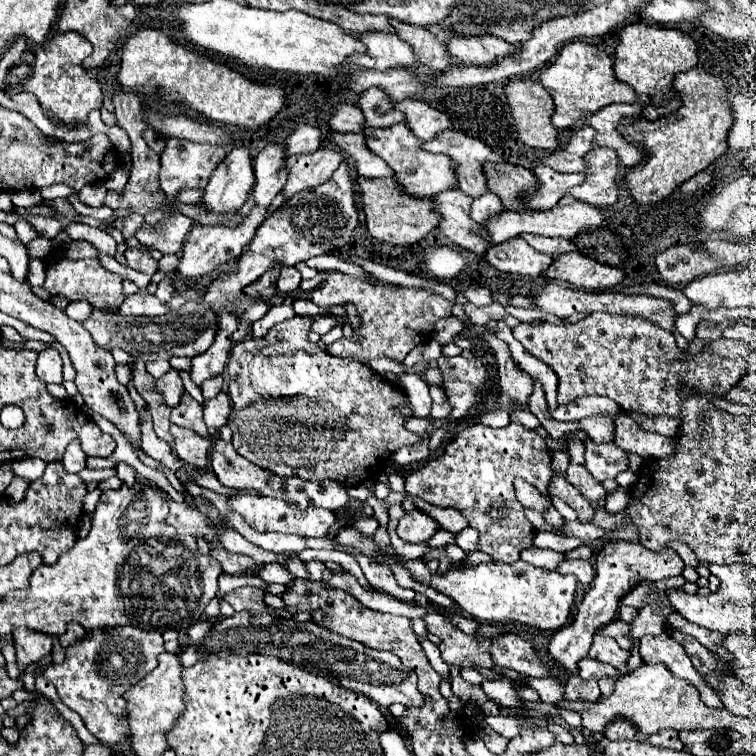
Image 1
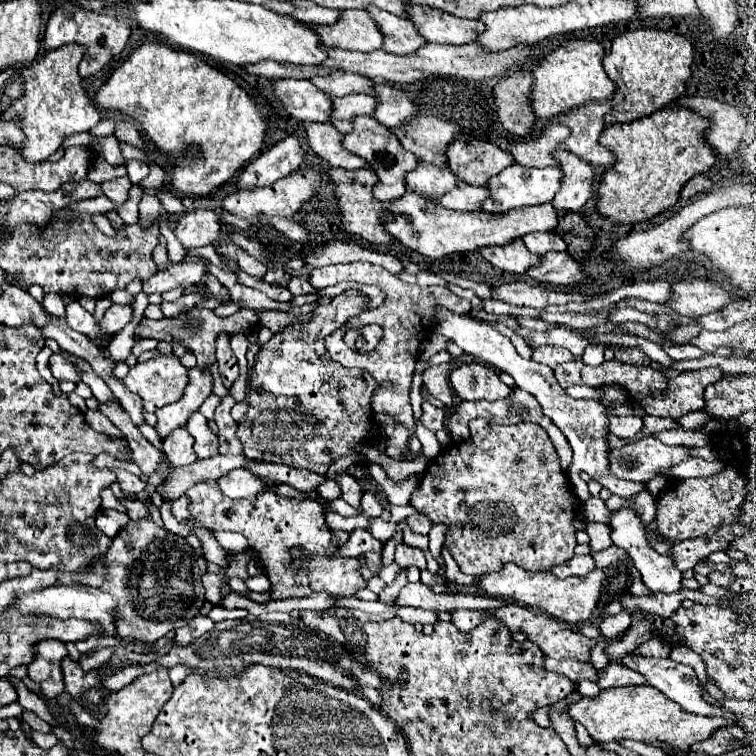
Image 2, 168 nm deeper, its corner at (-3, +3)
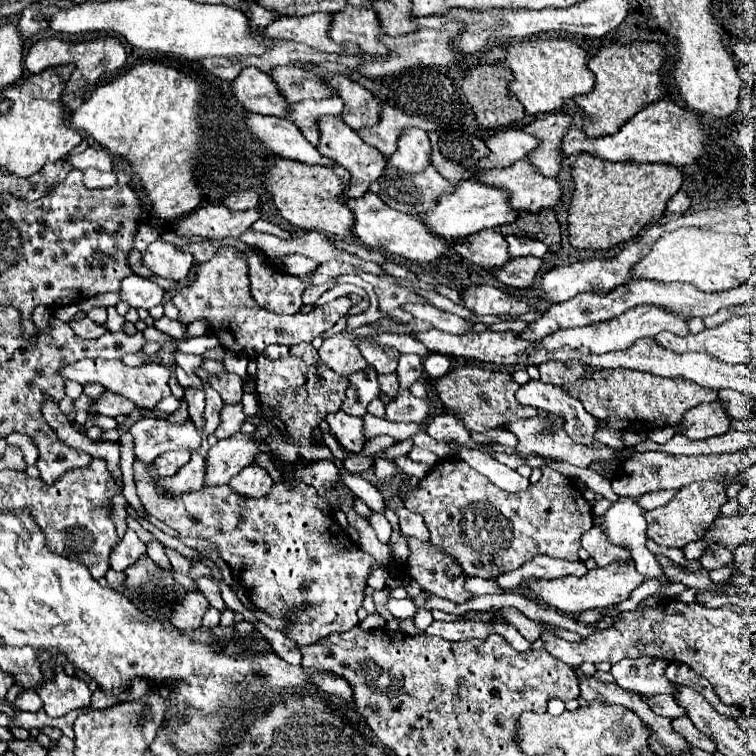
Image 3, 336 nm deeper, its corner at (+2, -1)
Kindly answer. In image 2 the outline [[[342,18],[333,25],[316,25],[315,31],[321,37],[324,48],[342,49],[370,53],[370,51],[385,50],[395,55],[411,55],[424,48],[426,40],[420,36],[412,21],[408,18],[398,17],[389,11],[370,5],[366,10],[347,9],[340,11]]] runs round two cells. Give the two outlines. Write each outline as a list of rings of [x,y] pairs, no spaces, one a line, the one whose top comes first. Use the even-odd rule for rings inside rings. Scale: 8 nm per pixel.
[[[379,7],[366,8],[366,12],[375,18],[379,29],[382,29],[385,43],[383,50],[395,55],[411,55],[424,48],[426,40],[420,36],[412,21],[408,18],[398,17]]]
[[[359,9],[340,12],[342,18],[337,23],[314,26],[324,48],[360,53],[383,50],[385,39],[382,29],[379,29],[375,18],[369,12]]]

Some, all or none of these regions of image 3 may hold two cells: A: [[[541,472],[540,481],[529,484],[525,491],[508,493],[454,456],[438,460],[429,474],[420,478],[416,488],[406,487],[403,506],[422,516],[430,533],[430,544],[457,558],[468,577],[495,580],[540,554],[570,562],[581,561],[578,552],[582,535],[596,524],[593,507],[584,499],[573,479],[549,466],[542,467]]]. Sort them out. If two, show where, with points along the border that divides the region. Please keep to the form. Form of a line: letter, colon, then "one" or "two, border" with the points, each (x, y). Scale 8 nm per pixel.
A: one

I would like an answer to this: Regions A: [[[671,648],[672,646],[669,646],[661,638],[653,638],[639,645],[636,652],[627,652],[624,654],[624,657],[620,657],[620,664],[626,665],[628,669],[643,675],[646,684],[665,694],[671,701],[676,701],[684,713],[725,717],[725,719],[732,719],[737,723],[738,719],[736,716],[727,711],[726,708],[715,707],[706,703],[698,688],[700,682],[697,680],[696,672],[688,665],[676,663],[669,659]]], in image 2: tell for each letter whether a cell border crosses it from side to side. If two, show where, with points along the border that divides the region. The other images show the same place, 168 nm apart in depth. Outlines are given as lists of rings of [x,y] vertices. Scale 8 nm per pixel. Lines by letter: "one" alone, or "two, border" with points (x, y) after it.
A: two, border (636, 652), (649, 656), (668, 658)

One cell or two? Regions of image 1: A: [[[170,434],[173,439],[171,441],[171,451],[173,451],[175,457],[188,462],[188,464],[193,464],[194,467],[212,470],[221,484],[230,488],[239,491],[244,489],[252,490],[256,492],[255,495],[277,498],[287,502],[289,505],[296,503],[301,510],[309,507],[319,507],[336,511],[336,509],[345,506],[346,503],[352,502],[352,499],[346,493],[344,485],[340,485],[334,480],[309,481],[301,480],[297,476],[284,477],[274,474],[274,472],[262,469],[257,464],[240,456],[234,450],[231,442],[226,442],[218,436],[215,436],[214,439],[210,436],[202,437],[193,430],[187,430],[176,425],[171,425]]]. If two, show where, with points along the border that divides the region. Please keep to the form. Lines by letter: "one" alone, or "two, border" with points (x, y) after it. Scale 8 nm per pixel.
A: two, border (213, 439), (208, 453), (208, 466), (210, 468)

